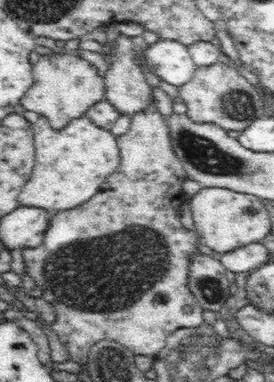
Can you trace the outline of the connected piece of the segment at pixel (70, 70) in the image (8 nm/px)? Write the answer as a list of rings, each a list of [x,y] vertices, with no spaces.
[[[73,52],[45,54],[33,64],[32,87],[22,96],[19,104],[48,118],[51,128],[64,129],[70,121],[82,117],[94,105],[105,100],[105,80],[90,62]]]

